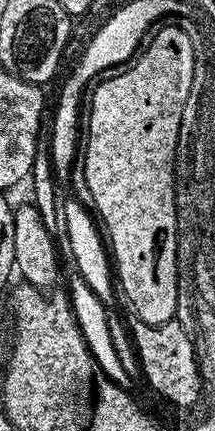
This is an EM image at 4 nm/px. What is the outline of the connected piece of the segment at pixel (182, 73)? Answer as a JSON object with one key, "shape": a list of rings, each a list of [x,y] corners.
{"shape":[[[167,23],[155,32],[150,38],[144,55],[140,55],[140,63],[132,67],[132,71],[124,71],[124,75],[114,75],[108,78],[90,97],[90,132],[85,134],[84,144],[86,147],[86,156],[84,164],[84,176],[88,183],[88,191],[92,191],[96,199],[96,207],[104,214],[104,219],[108,222],[108,231],[112,231],[112,239],[108,243],[111,250],[118,249],[118,254],[113,254],[112,261],[116,266],[116,277],[120,282],[120,289],[126,292],[126,297],[130,300],[133,316],[144,319],[144,323],[149,325],[166,325],[168,322],[175,320],[177,311],[177,293],[180,288],[178,282],[178,248],[180,242],[178,239],[178,210],[179,202],[175,196],[175,157],[177,155],[177,139],[180,135],[181,112],[184,111],[185,100],[188,99],[189,88],[192,87],[193,79],[193,36],[183,26],[174,25],[178,23]]]}

